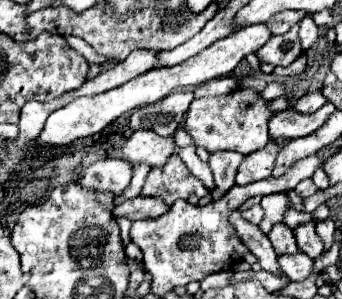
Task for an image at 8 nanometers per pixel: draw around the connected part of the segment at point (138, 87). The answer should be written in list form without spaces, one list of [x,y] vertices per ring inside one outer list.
[[[252,24],[252,26],[242,28],[242,30],[230,34],[222,40],[216,40],[206,50],[202,50],[196,56],[190,56],[186,62],[182,62],[178,66],[154,68],[154,70],[144,72],[144,74],[132,78],[130,82],[126,82],[126,84],[122,84],[122,86],[118,86],[110,92],[104,92],[104,94],[98,94],[98,96],[88,96],[88,98],[76,98],[74,102],[66,104],[64,108],[60,108],[60,110],[56,110],[48,116],[44,130],[36,138],[36,146],[38,148],[68,146],[74,140],[88,138],[88,136],[102,132],[108,124],[112,124],[118,116],[122,116],[128,110],[148,106],[148,104],[162,100],[164,96],[168,96],[176,88],[190,88],[190,86],[198,86],[198,84],[204,84],[208,80],[214,80],[214,78],[228,76],[240,64],[240,60],[246,58],[246,54],[258,52],[266,44],[268,38],[270,38],[270,30],[264,24]]]

